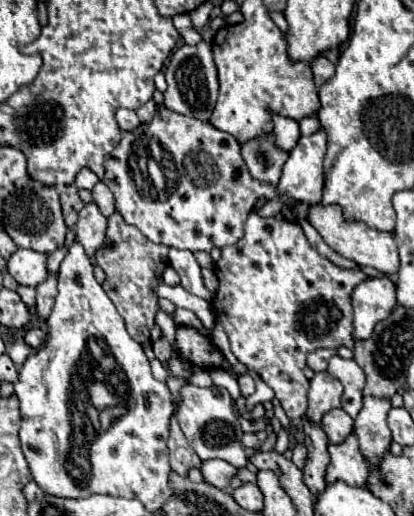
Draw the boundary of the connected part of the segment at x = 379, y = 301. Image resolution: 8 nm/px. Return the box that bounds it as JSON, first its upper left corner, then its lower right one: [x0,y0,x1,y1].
[353,276,395,338]

